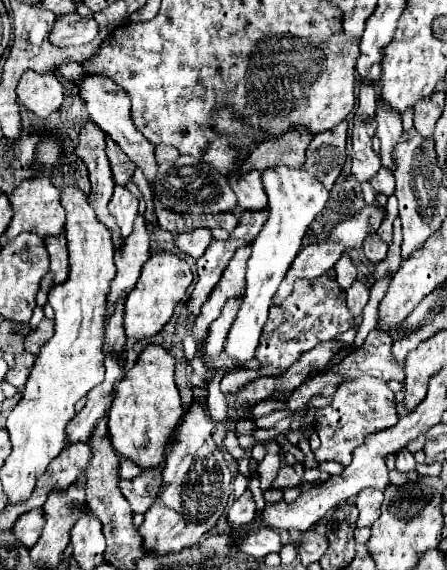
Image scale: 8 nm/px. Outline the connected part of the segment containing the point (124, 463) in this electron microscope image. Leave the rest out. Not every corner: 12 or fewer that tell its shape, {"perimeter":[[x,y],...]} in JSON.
{"perimeter":[[120,459],[118,473],[122,479],[132,479],[143,469],[131,460]]}

